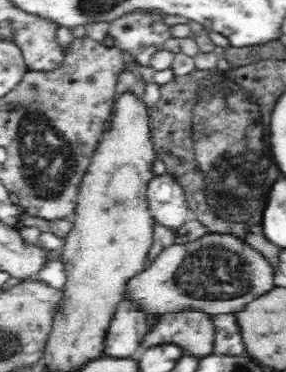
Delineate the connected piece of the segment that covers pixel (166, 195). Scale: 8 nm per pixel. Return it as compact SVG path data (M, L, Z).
M167 172L164 175L152 175L146 189L146 200L149 205L149 214L154 217L154 220L165 224L165 227L179 227L191 217L182 185L179 185L179 182Z

